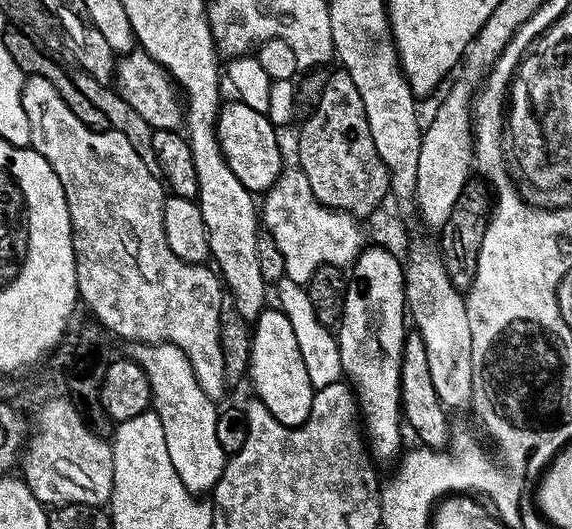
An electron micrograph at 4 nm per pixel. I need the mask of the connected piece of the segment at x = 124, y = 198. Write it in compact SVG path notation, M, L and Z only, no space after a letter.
M33 75L27 76L22 83L22 102L24 103L24 115L28 115L30 145L37 153L44 155L44 159L48 159L48 163L52 167L52 171L56 171L56 179L60 179L60 187L64 187L64 195L68 199L68 215L70 216L70 226L74 232L74 262L78 276L79 298L84 302L84 305L86 301L87 307L98 316L96 321L99 326L105 327L107 330L109 330L108 328L112 329L120 337L127 337L130 343L169 343L180 347L180 351L184 351L184 355L188 355L188 359L192 363L192 371L204 392L209 397L221 398L221 393L228 388L228 382L224 375L224 351L220 351L220 339L218 338L224 285L219 274L213 268L210 268L211 270L205 269L207 267L205 264L181 261L172 251L172 247L168 247L168 239L164 235L164 203L168 193L163 182L158 182L158 179L160 180L159 174L148 171L148 167L144 167L144 159L140 159L140 155L136 155L132 143L128 143L128 139L124 139L124 135L120 135L115 129L108 128L99 131L80 123L78 116L71 111L70 104L58 94L56 87L52 87L52 83L48 83L48 79Z

